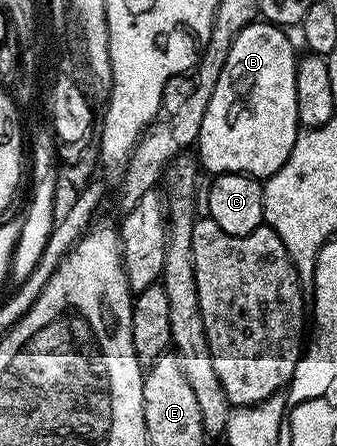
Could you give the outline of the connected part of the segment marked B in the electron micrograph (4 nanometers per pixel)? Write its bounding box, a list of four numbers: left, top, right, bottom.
[195,20,299,180]

